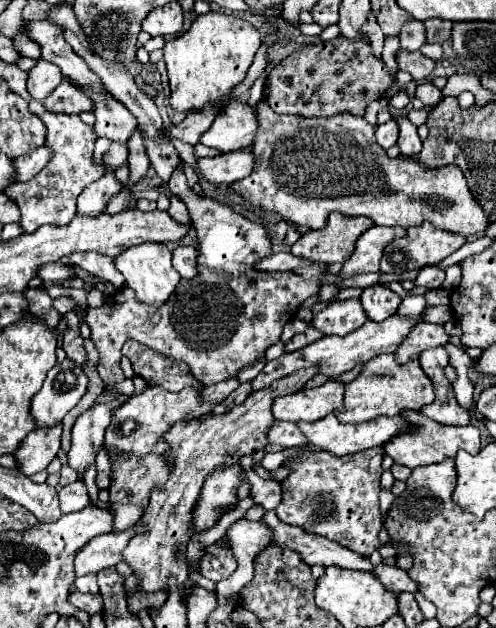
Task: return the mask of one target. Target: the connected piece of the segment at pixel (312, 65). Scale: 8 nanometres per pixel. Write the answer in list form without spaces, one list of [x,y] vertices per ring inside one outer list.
[[[336,37],[330,43],[308,45],[302,51],[288,55],[280,65],[276,65],[264,85],[264,95],[276,113],[298,113],[304,117],[330,117],[340,111],[348,111],[352,115],[364,115],[364,109],[370,101],[382,99],[392,87],[394,77],[386,69],[386,63],[372,55],[370,43],[366,41],[350,41],[346,37]]]

